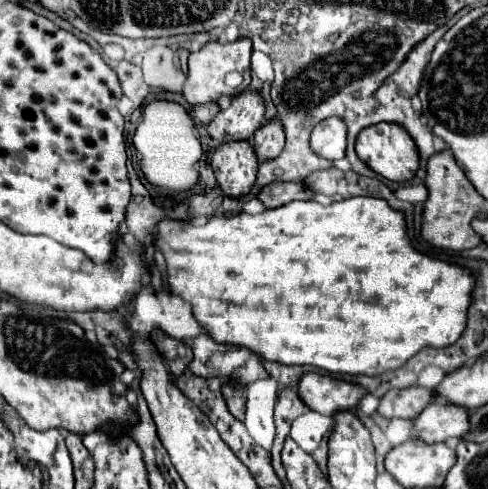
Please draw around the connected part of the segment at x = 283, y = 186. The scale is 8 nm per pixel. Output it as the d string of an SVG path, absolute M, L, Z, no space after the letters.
M292 181L292 183L270 183L266 185L258 199L264 203L266 209L274 209L274 207L280 207L280 205L286 205L294 199L312 199L312 193L304 187L304 183L300 181Z

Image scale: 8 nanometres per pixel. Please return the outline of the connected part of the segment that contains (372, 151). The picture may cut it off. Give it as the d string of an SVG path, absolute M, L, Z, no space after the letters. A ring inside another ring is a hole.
M378 123L372 127L366 127L358 133L356 137L356 153L358 157L380 177L396 181L396 183L404 183L414 179L416 171L418 171L418 155L416 155L416 145L412 141L412 137L394 123Z

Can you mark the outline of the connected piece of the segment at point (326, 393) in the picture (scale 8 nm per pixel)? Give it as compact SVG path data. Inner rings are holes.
M306 373L298 383L298 395L312 411L334 415L338 411L354 409L360 399L368 395L368 389L330 375Z

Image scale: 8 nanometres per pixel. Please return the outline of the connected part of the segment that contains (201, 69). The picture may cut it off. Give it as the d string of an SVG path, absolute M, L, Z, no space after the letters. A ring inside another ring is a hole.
M218 39L214 41L208 41L198 53L190 53L188 57L188 77L186 77L186 83L184 83L184 97L190 105L202 105L202 103L208 103L208 101L218 101L218 97L222 93L226 95L238 95L242 93L248 85L250 85L250 55L252 55L252 43L250 39L236 39L232 43L220 43ZM230 71L238 71L244 81L240 87L228 87L226 85L226 75Z

